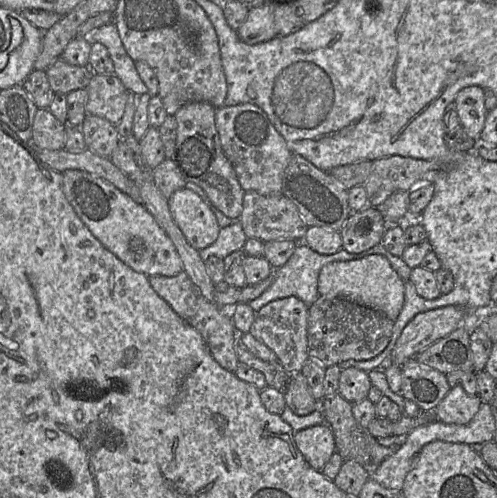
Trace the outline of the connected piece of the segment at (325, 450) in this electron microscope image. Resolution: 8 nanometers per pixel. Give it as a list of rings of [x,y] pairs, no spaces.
[[[326,423],[296,431],[294,441],[305,460],[318,471],[323,469],[335,452],[334,435]]]

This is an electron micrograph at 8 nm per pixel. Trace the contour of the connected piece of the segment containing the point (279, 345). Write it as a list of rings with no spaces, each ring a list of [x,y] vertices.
[[[290,296],[271,301],[257,311],[249,333],[273,351],[288,373],[296,373],[309,358],[307,327],[308,306],[299,298]]]

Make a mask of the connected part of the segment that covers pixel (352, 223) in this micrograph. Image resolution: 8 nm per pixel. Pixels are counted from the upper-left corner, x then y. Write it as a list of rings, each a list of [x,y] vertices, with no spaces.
[[[367,205],[352,213],[339,231],[342,249],[349,253],[361,253],[381,243],[388,223],[376,207]]]

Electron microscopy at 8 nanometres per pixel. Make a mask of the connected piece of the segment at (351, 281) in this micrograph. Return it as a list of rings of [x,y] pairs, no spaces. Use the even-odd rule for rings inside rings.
[[[370,254],[356,260],[334,261],[325,264],[318,276],[318,293],[325,298],[343,297],[378,310],[395,321],[404,304],[404,281],[380,254]]]

